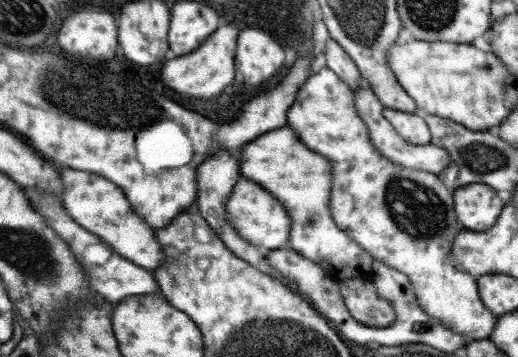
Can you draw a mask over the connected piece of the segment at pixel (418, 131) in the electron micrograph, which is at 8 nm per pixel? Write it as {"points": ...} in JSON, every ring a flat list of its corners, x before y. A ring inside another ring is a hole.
{"points":[[386,109,385,117,395,126,406,142,425,145,430,141,430,131,424,119,415,113]]}

